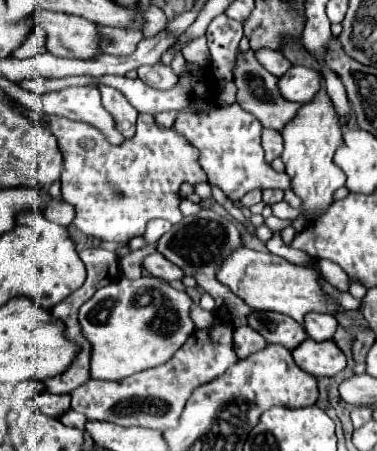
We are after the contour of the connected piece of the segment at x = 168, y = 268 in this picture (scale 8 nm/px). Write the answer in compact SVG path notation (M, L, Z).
M154 252L154 254L150 254L150 256L144 258L144 268L146 268L152 276L162 278L162 280L166 280L166 282L184 276L178 266L174 266L172 262L168 262L168 260L166 260L162 254L158 254L158 252Z

